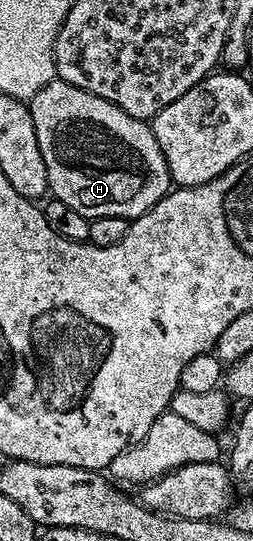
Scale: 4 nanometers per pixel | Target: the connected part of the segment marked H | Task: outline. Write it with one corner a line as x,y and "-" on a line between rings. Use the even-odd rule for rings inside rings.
61,80
40,88
36,96
28,99
28,105
32,124
36,124
36,141
44,156
44,168
48,168
49,193
68,204
68,208
80,212
80,216
88,219
120,216
133,220
151,210
165,194
170,193
172,183
168,160
164,160
164,152
160,152
160,144
156,144
154,127
149,121
128,116
128,112
116,108
116,104

